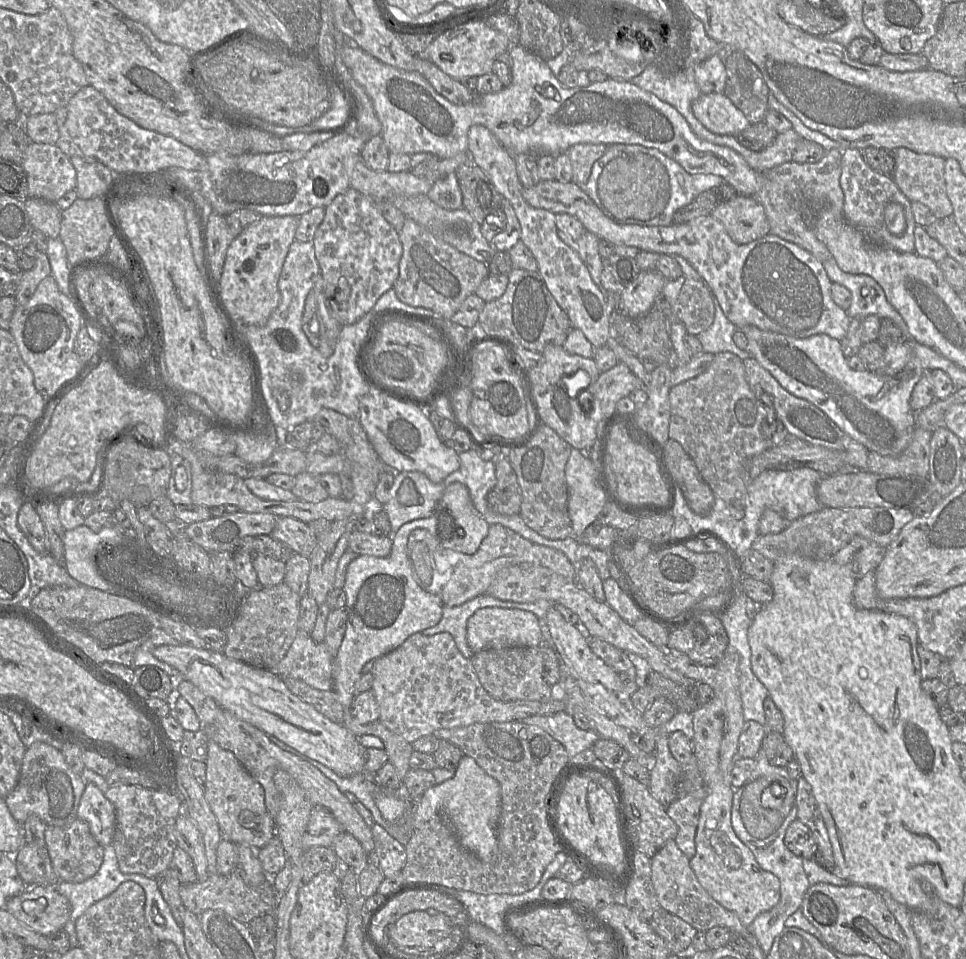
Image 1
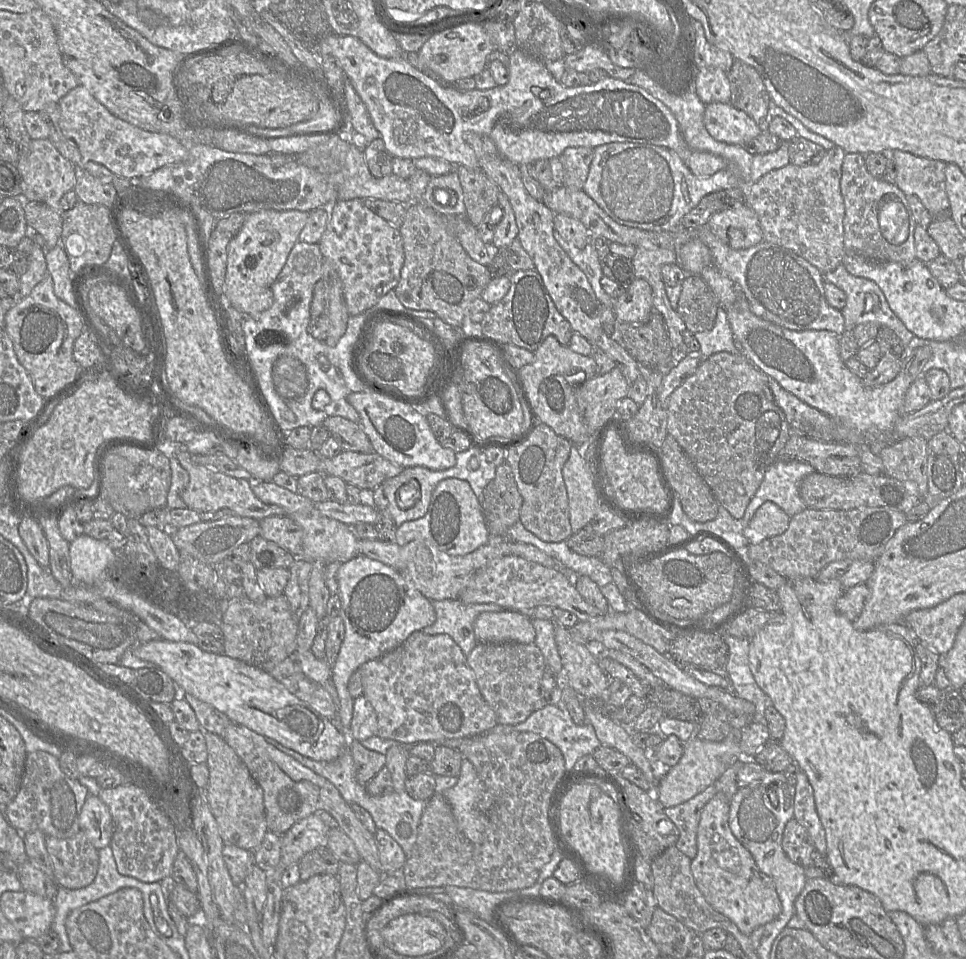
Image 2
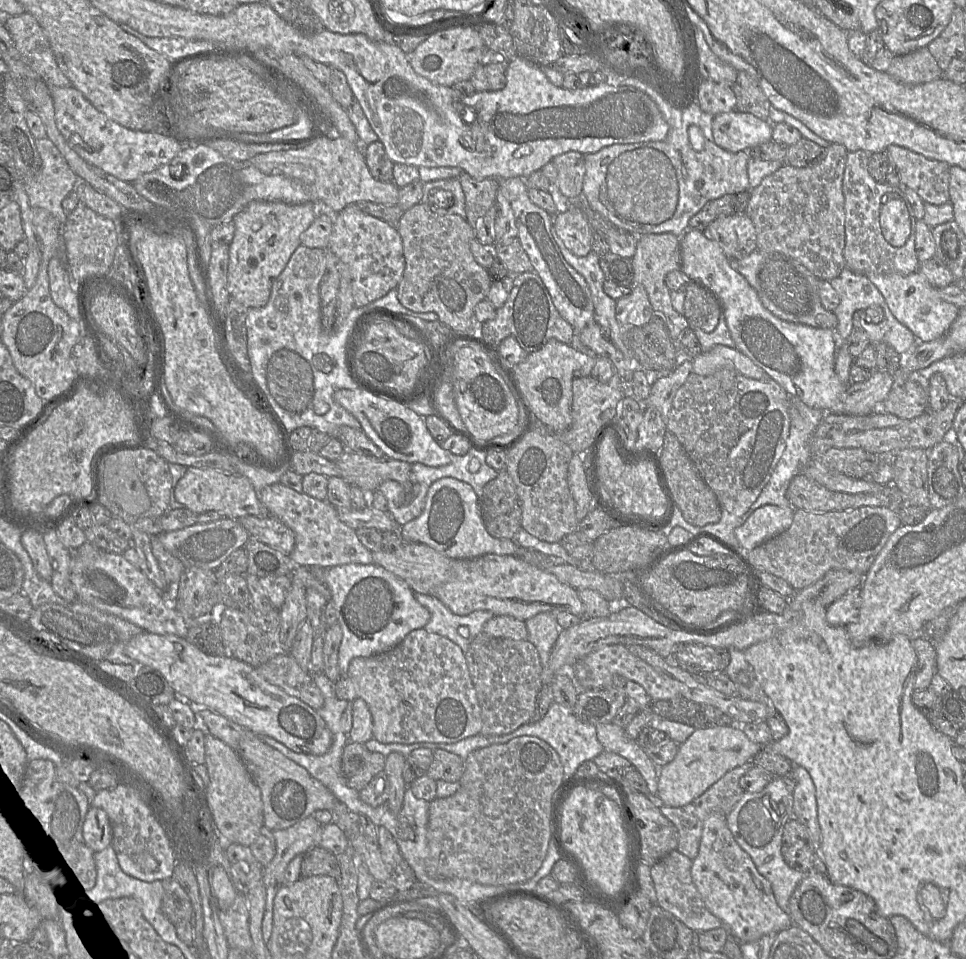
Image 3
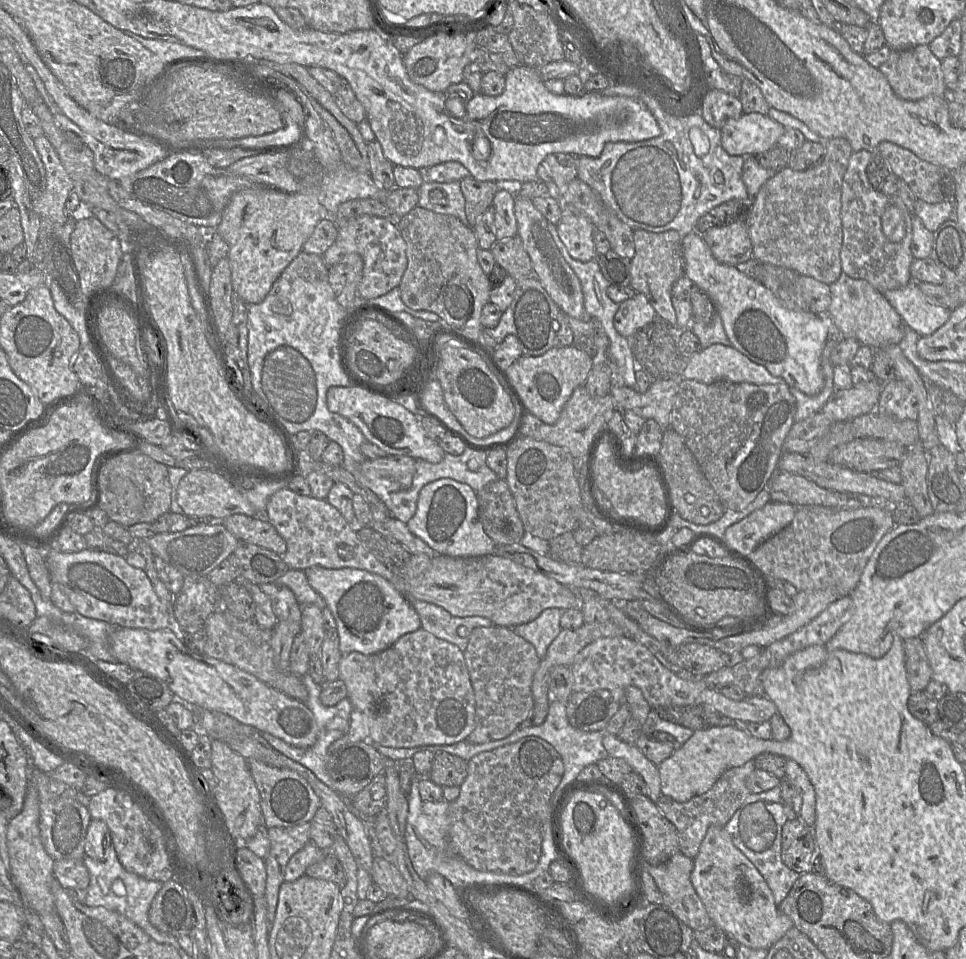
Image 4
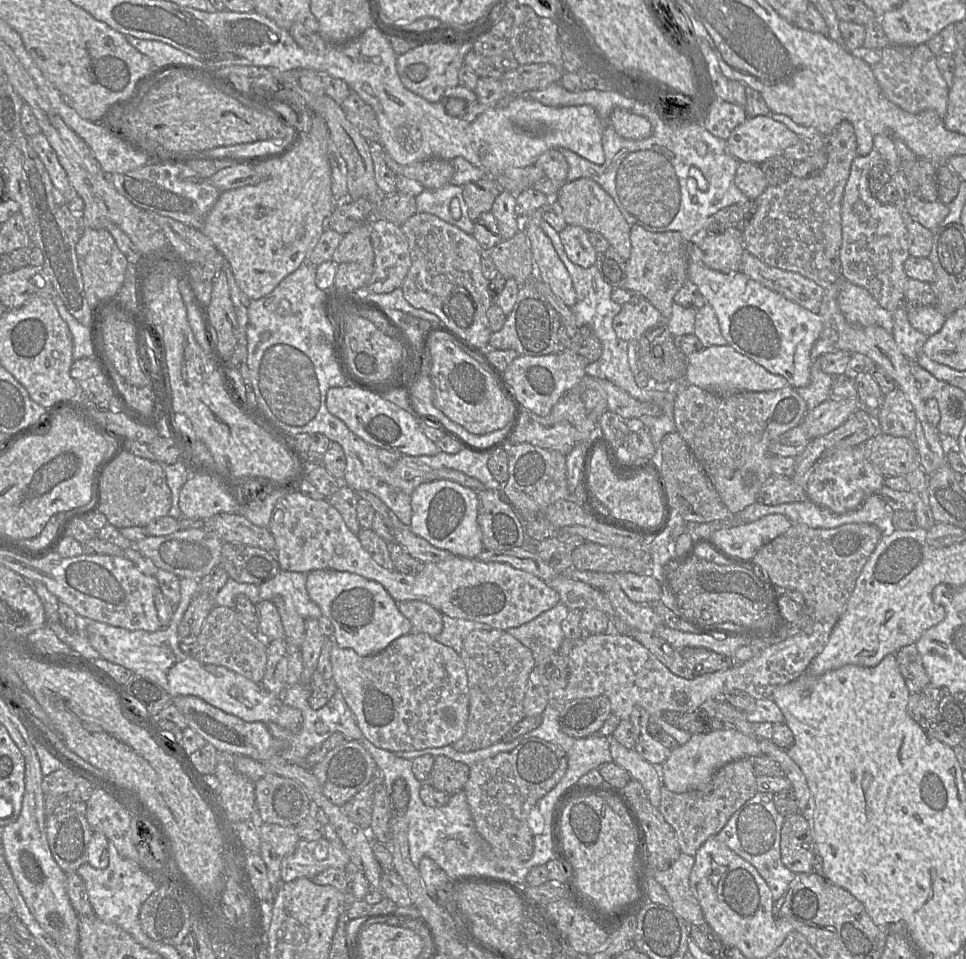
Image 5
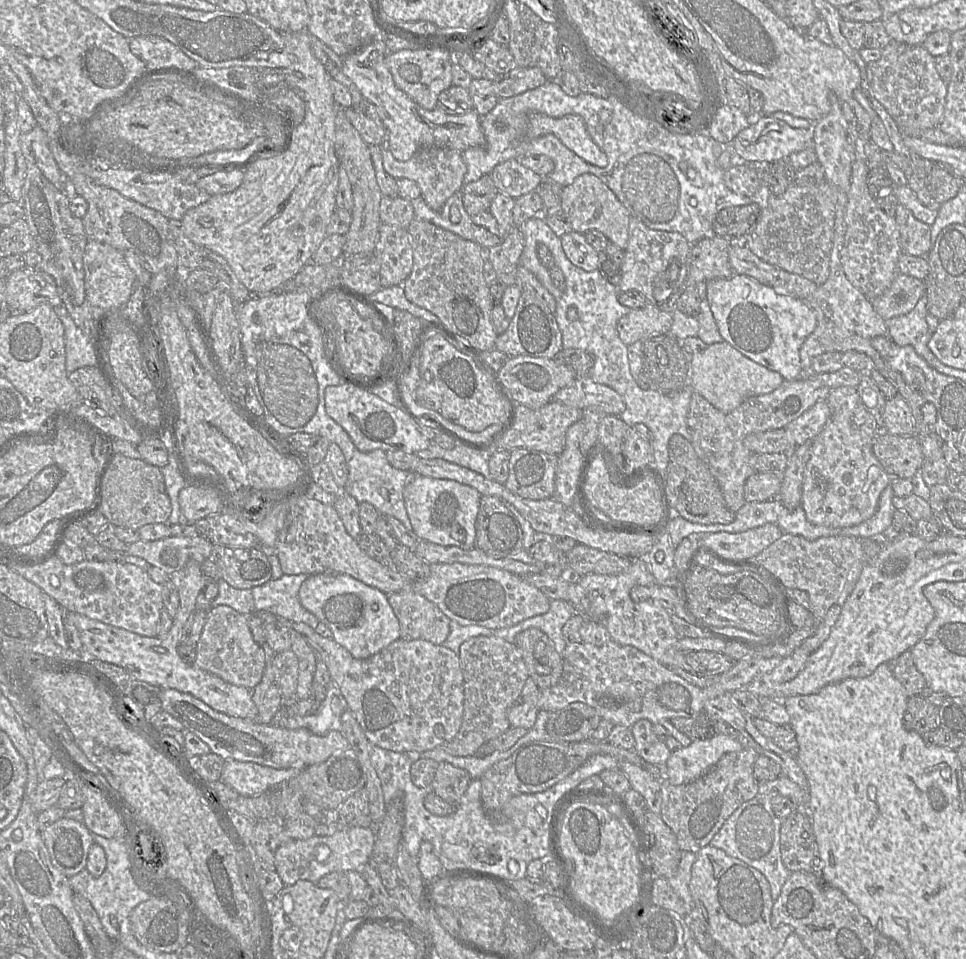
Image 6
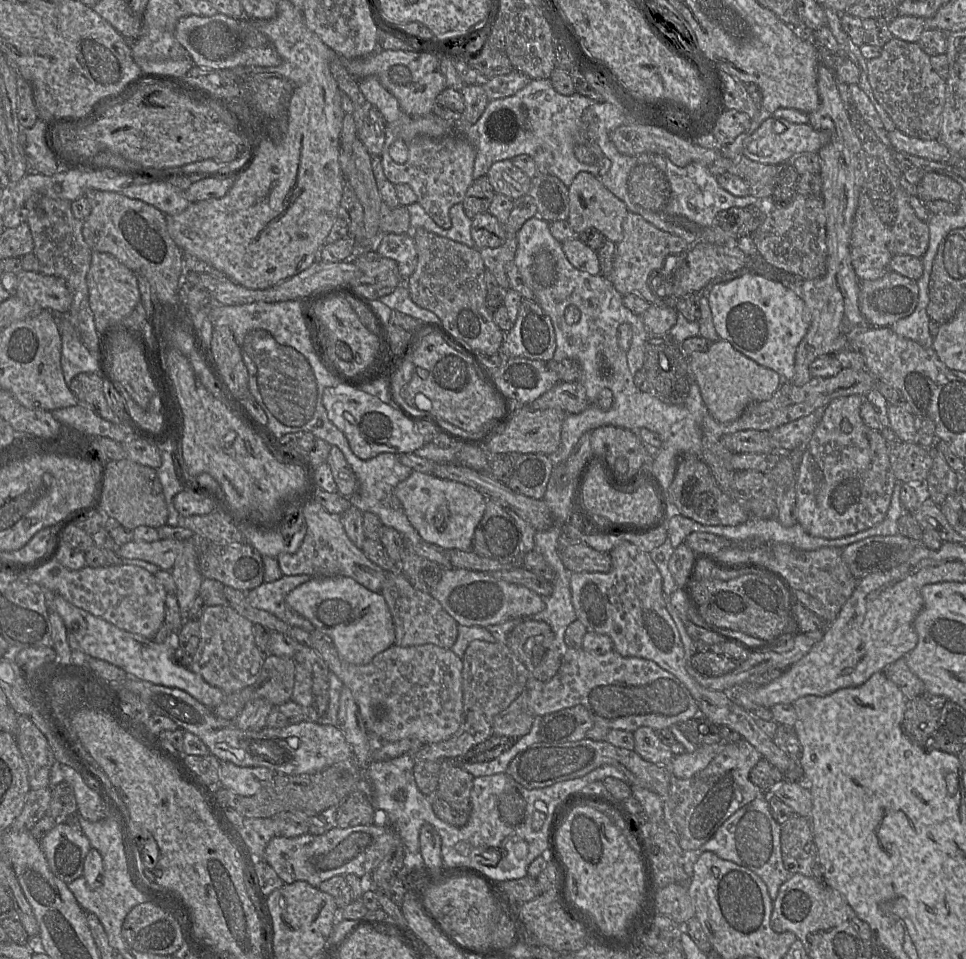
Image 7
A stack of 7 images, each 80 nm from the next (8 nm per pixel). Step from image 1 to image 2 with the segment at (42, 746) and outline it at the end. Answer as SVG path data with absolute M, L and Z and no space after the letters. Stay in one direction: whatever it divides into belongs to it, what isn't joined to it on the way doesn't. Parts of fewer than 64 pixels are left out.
M36 751L27 754L19 792L14 800L2 809L8 823L21 834L40 831L45 836L69 838L80 831L80 811L88 796L89 791L85 786L62 772L58 758L44 751Z

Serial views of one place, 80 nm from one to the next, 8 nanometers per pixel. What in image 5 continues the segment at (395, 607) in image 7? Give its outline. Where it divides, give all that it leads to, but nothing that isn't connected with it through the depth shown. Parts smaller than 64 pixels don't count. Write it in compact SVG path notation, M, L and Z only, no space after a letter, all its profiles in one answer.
M417 600L398 601L399 611L411 622L410 633L426 633L437 637L443 629L442 613L430 604Z

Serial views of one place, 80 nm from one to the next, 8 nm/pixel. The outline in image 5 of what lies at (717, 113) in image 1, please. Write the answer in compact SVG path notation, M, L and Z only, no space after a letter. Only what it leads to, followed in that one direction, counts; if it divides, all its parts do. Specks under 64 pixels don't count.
M770 116L747 117L726 140L731 156L742 162L759 164L762 161L783 154L800 137L784 124Z

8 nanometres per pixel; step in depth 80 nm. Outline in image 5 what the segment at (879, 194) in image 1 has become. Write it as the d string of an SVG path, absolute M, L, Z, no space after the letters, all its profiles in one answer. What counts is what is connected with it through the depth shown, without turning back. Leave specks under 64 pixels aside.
M875 149L866 156L857 155L851 164L841 208L840 261L844 279L863 287L880 306L894 312L899 306L906 304L903 291L908 279L904 263L910 257L908 232L900 210L896 206L880 203L869 190L868 174L877 164L886 163Z

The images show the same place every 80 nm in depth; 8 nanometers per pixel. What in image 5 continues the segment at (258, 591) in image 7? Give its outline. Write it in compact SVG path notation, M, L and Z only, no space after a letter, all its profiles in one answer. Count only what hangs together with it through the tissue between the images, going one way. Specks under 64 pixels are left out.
M281 570L271 580L258 585L259 599L272 601L276 596L281 596L285 601L293 603L296 612L303 619L319 619L322 617L322 612L310 599L306 583L307 573Z

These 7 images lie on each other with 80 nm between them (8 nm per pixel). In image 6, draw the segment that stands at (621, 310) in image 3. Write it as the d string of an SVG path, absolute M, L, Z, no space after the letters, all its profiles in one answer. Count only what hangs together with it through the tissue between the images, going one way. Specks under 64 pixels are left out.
M647 303L643 308L631 309L616 324L620 340L629 346L638 340L645 339L652 333L669 332L673 323L673 315Z

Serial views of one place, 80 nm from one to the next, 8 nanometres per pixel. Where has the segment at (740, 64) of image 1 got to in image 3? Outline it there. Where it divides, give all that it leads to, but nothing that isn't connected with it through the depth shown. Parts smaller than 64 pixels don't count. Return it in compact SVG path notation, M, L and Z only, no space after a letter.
M738 71L732 90L736 98L736 111L768 121L771 104L755 77L745 71Z

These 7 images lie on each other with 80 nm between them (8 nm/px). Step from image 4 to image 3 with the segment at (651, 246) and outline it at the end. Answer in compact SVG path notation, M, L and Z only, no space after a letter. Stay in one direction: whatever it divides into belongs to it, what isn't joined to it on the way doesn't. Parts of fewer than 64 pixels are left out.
M672 233L644 234L637 236L636 252L631 258L634 272L634 284L642 285L653 308L654 314L658 314L666 322L670 330L670 337L678 341L683 332L689 328L687 319L679 314L672 305L670 290L665 284L665 276L681 267L680 237Z

